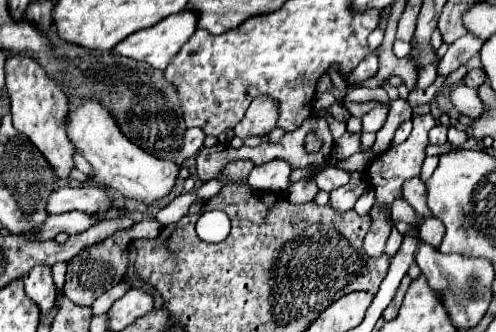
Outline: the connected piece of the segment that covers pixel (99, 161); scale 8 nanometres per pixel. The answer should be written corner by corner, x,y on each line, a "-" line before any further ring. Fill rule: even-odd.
79,102
79,106
73,106
67,116
67,134
75,148
93,166
93,180
107,188
119,190
127,198
149,206
165,198
177,182
179,166
171,160
149,156
145,150
123,138
123,134
119,134
119,126
115,126
115,118
111,118
111,114
107,114
99,102

